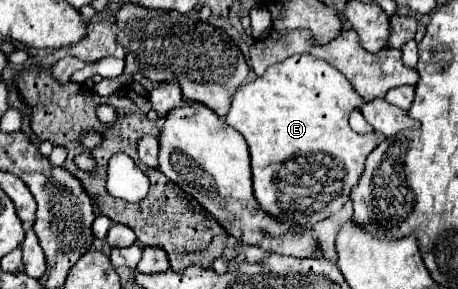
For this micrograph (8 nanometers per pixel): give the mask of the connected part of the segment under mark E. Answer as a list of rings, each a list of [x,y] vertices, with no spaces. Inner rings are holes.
[[[307,53],[293,55],[271,65],[265,75],[235,91],[225,123],[237,129],[249,143],[255,197],[263,211],[281,221],[305,225],[319,223],[343,207],[351,189],[359,181],[359,175],[363,173],[365,157],[377,145],[375,133],[359,135],[349,127],[349,115],[357,105],[363,105],[363,99],[353,91],[345,75]],[[327,159],[331,159],[335,167],[343,167],[343,179],[339,179],[339,187],[335,187],[335,191],[319,191],[319,187],[315,187],[315,171],[327,171]]]

